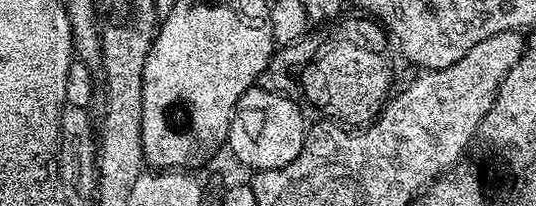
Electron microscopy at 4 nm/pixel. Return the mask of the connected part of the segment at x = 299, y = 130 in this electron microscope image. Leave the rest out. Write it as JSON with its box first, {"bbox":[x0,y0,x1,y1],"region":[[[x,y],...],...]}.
{"bbox":[226,87,308,171],"region":[[[261,87],[244,91],[234,108],[234,118],[230,121],[230,130],[226,136],[228,149],[250,171],[279,169],[292,163],[296,155],[300,155],[308,128],[308,121],[302,118],[301,108],[303,106],[289,95],[273,93]]]}

